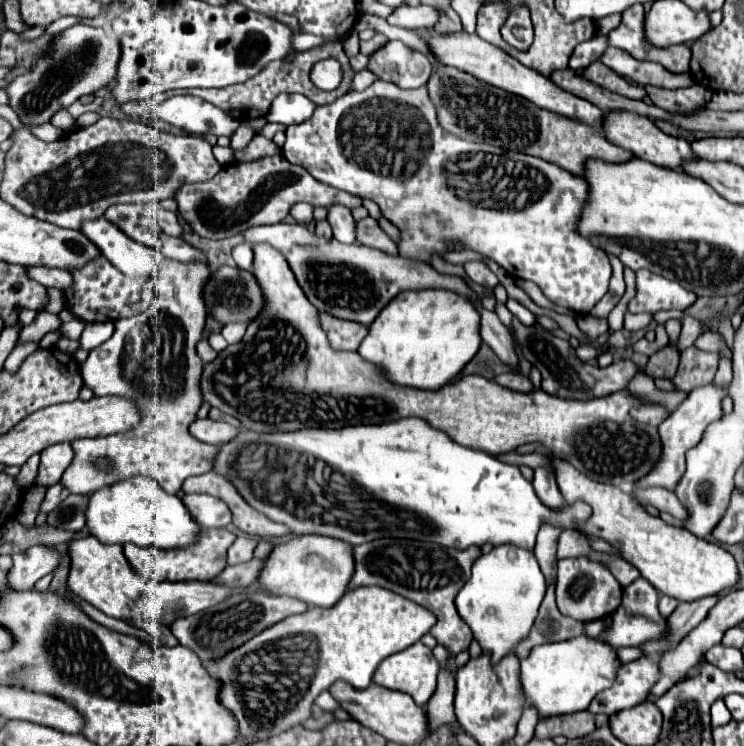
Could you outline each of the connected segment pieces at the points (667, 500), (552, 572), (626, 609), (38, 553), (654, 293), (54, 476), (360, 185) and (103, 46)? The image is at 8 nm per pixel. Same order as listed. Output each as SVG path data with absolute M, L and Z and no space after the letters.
M635 489L633 495L639 499L641 505L653 505L657 507L659 511L665 511L665 513L671 513L673 517L677 519L685 519L687 517L687 509L677 501L677 495L667 491L667 489Z
M541 525L541 533L537 533L537 545L535 545L535 557L539 561L539 567L543 575L547 577L547 587L553 585L557 579L557 537L563 533L563 529L557 529L557 525Z
M639 577L623 591L623 603L619 605L619 609L613 615L613 627L609 631L601 633L599 639L607 641L615 649L619 649L619 647L627 647L627 645L635 647L635 645L643 645L645 641L667 637L669 625L667 625L667 619L659 613L657 601L659 601L659 591L651 583L647 583L643 577Z
M35 545L25 549L25 553L13 555L13 569L7 579L13 589L31 589L43 575L55 571L61 563L61 555L53 547Z
M647 269L637 273L637 295L629 301L631 313L657 313L663 309L687 309L695 301L695 295L681 287L677 281L667 281Z
M63 441L63 443L55 443L43 449L43 461L39 467L39 475L35 483L41 485L53 485L59 483L63 471L69 467L69 463L73 461L73 449L71 443Z
M375 81L371 87L367 87L365 91L349 91L345 93L345 97L339 97L337 101L333 101L333 105L323 105L323 107L317 107L313 111L313 117L299 123L299 125L289 125L287 127L287 141L283 145L283 157L287 161L291 161L293 165L301 165L303 169L307 169L317 181L323 181L335 189L343 189L347 193L357 193L361 197L369 197L373 199L379 209L381 209L381 215L385 219L389 219L397 229L399 229L399 255L401 257L407 257L407 259L413 259L413 261L425 261L429 263L431 261L431 255L439 255L441 259L445 257L447 253L447 245L449 243L463 243L465 249L471 249L471 251L477 251L489 259L493 259L497 265L501 265L505 271L509 267L509 271L513 271L513 277L517 279L527 279L527 281L533 281L541 287L543 295L553 301L555 305L561 305L561 307L567 307L575 313L589 313L597 301L605 295L605 287L609 287L609 277L611 277L611 263L609 263L609 257L601 251L601 249L595 249L589 241L585 241L583 237L579 237L579 233L575 231L575 223L581 215L581 205L585 205L587 201L587 183L583 177L577 177L577 175L571 175L569 171L553 165L553 163L547 163L543 159L537 159L537 157L529 157L529 165L525 165L525 155L523 153L515 153L515 151L503 151L499 147L493 147L493 145L485 145L485 143L471 143L471 141L463 141L451 133L447 133L439 121L435 119L435 107L427 95L427 87L419 87L419 89L409 89L409 91L403 91L399 89L397 85L391 85L391 83L385 83L385 81Z
M73 25L53 37L51 49L45 55L35 55L35 63L23 75L9 83L9 105L17 111L25 125L41 125L59 109L65 109L81 95L89 95L111 83L117 71L121 47L117 35L103 27Z

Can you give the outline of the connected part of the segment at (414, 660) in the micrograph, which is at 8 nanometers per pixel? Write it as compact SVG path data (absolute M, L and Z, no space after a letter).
M417 641L405 651L383 659L373 675L373 683L403 691L411 695L417 705L425 705L437 687L437 671L439 663L431 655L431 649Z

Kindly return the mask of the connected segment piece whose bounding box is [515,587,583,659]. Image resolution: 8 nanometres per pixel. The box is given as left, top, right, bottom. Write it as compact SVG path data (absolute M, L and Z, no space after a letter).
M549 587L547 595L541 603L537 621L535 621L529 637L517 645L515 655L519 659L525 659L531 653L531 649L537 645L565 641L565 639L573 639L577 635L583 635L583 625L579 621L573 621L559 613L559 609L555 605L555 587Z

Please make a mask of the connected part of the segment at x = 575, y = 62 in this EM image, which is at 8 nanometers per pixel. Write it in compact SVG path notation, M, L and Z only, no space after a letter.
M597 35L581 45L577 45L577 49L573 51L571 59L569 59L569 67L575 69L575 71L581 71L585 69L589 63L597 61L601 57L601 53L605 53L609 47L607 43L607 35Z

